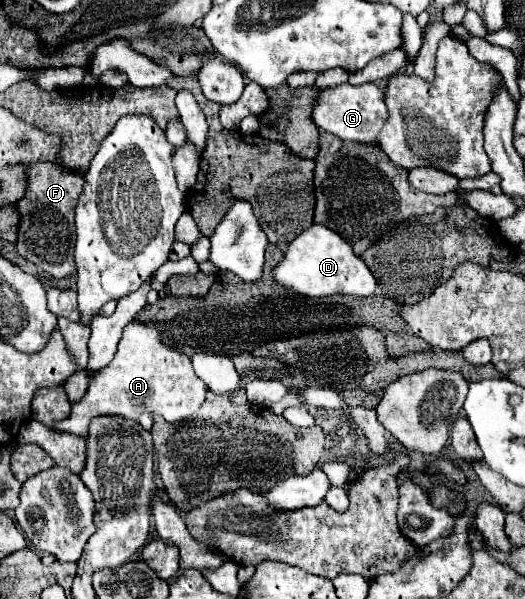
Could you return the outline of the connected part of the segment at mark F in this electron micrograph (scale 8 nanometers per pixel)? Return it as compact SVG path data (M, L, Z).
M34 163L28 167L28 191L26 197L16 205L20 211L18 227L18 253L50 273L56 279L64 279L76 271L74 265L74 207L82 193L84 177L74 171L60 169L52 163Z

